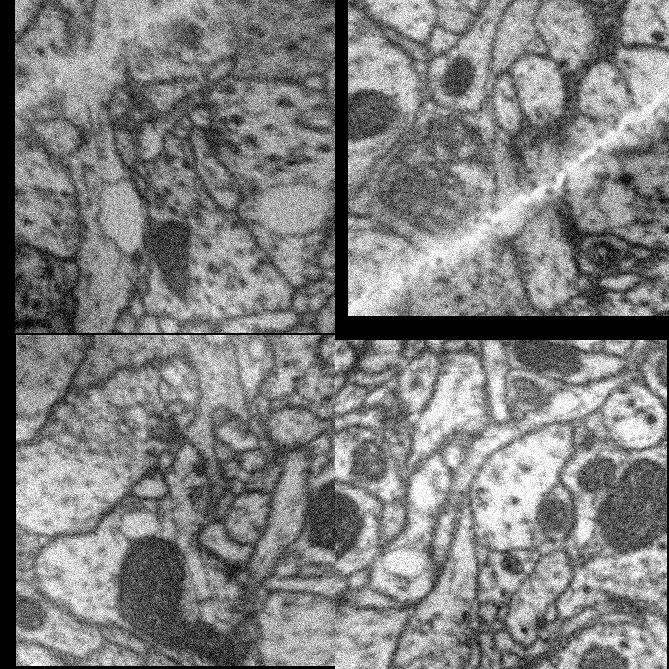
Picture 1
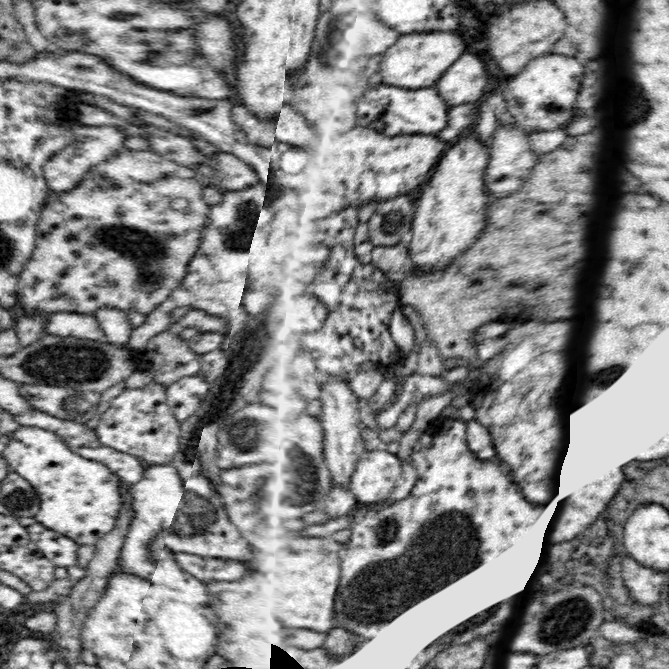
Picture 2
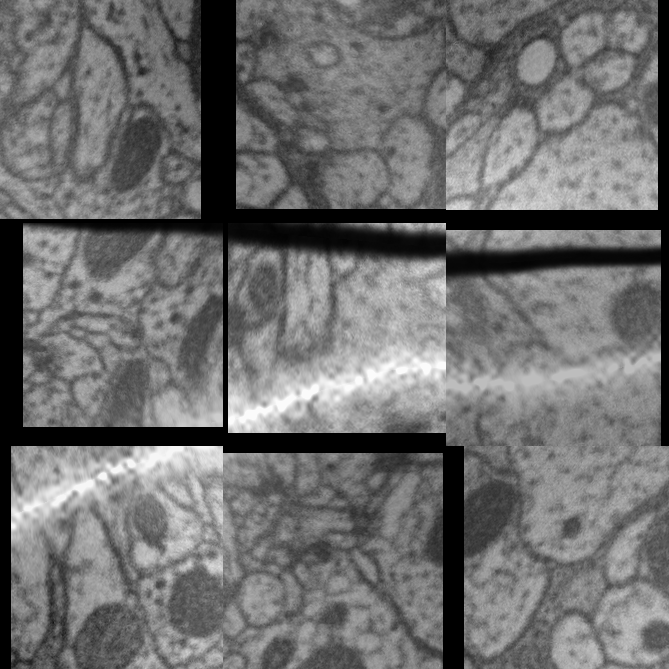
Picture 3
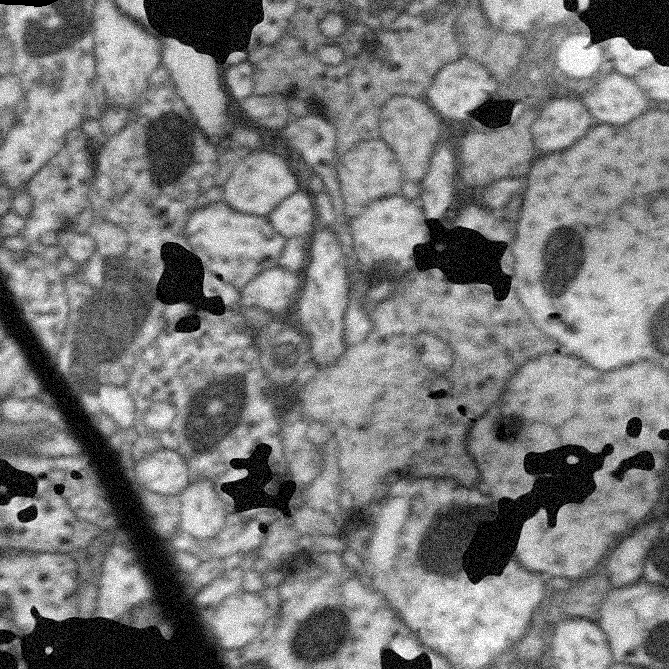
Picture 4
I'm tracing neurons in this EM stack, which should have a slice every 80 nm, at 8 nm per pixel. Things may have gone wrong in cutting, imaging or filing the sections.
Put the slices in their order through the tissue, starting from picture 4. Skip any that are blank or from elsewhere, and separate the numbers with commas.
4, 3, 2, 1

